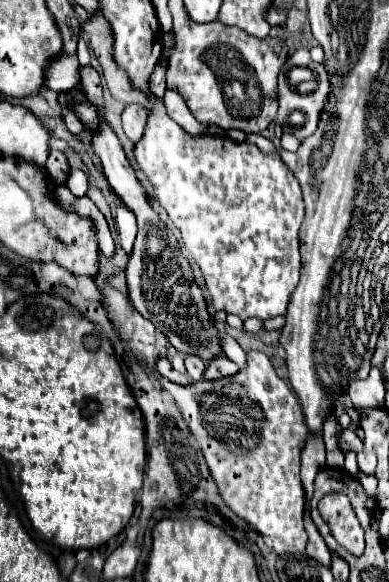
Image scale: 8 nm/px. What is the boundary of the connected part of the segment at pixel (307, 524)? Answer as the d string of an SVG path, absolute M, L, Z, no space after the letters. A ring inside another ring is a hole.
M308 510L304 514L304 528L308 532L308 546L306 546L306 554L312 556L314 560L318 560L322 566L330 566L330 552L328 552L328 546L324 542L324 538L320 536L318 528L314 526Z

